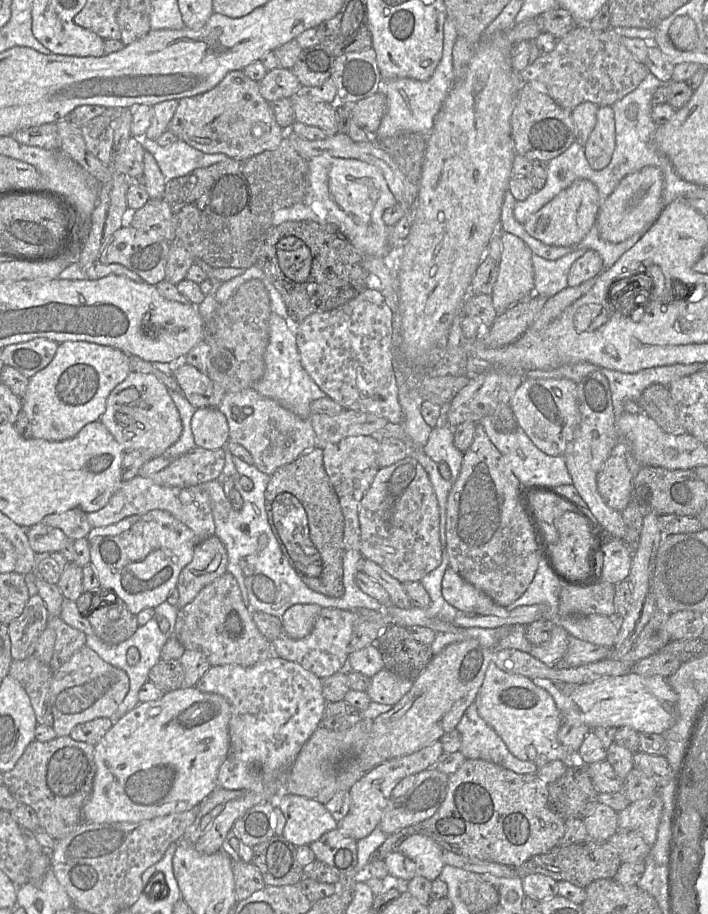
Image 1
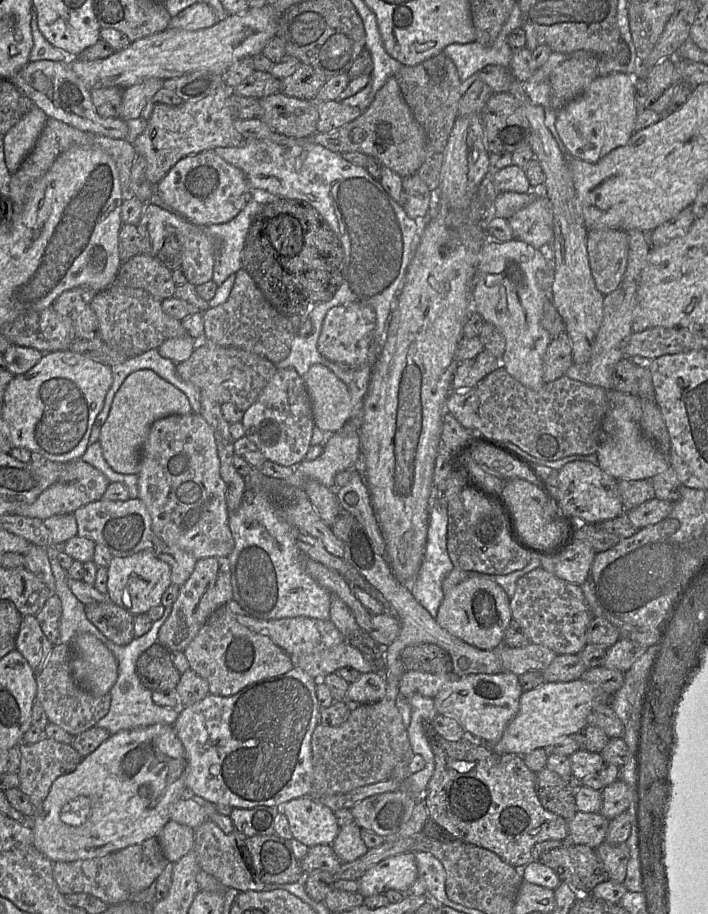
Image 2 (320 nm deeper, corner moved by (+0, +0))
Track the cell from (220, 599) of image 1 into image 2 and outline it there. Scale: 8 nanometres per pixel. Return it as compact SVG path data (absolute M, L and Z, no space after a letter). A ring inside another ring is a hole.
M226 605L215 610L184 650L189 668L204 678L212 695L232 696L245 687L293 668L290 656L270 638L241 625Z

